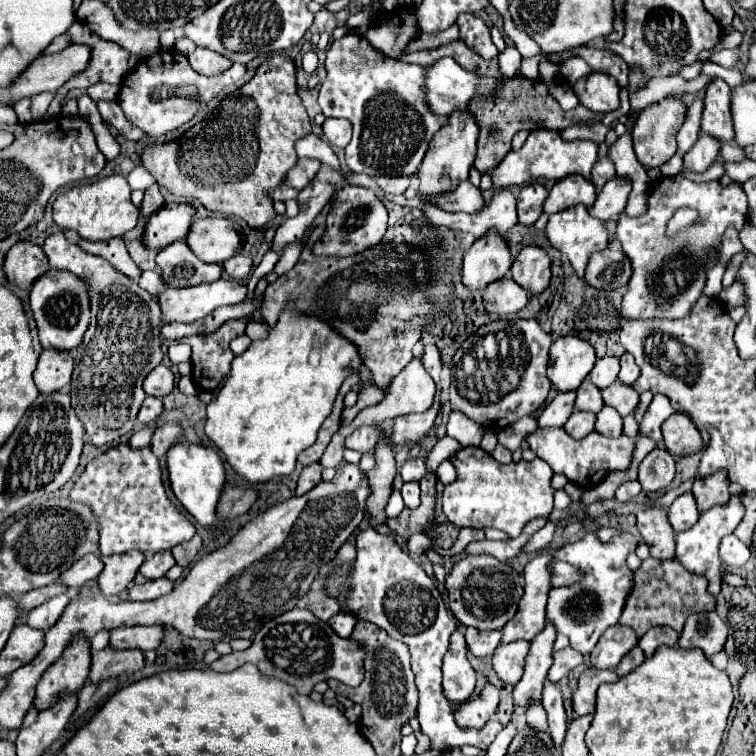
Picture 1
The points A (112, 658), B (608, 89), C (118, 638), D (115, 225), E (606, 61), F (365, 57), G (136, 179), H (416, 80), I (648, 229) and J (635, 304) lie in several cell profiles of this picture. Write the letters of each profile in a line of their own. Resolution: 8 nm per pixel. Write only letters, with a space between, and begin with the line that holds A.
A
B
C
D
E
F H
G
I J

